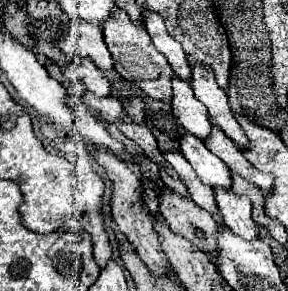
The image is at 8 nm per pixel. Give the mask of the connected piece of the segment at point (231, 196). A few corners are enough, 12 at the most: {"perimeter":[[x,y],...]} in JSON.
{"perimeter":[[215,187],[225,225],[243,239],[257,237],[245,195]]}

